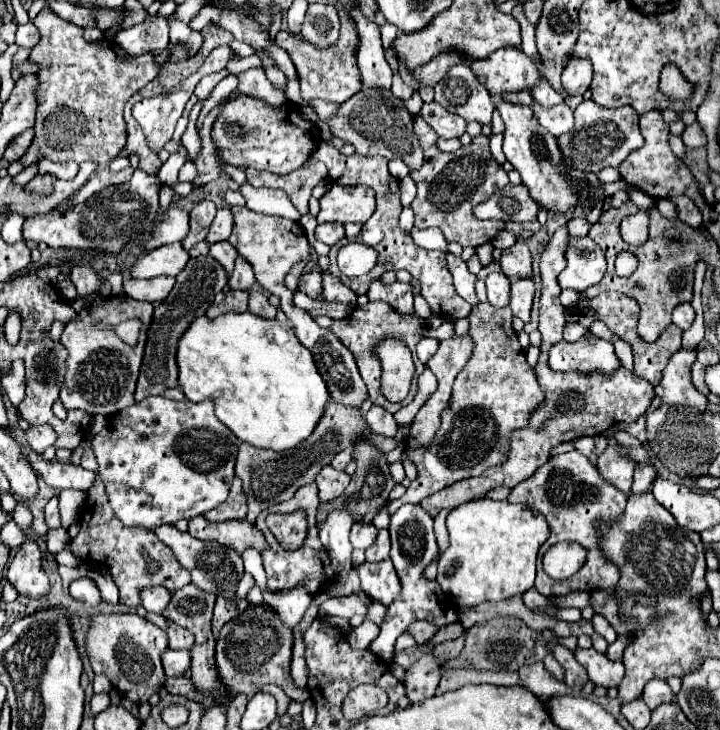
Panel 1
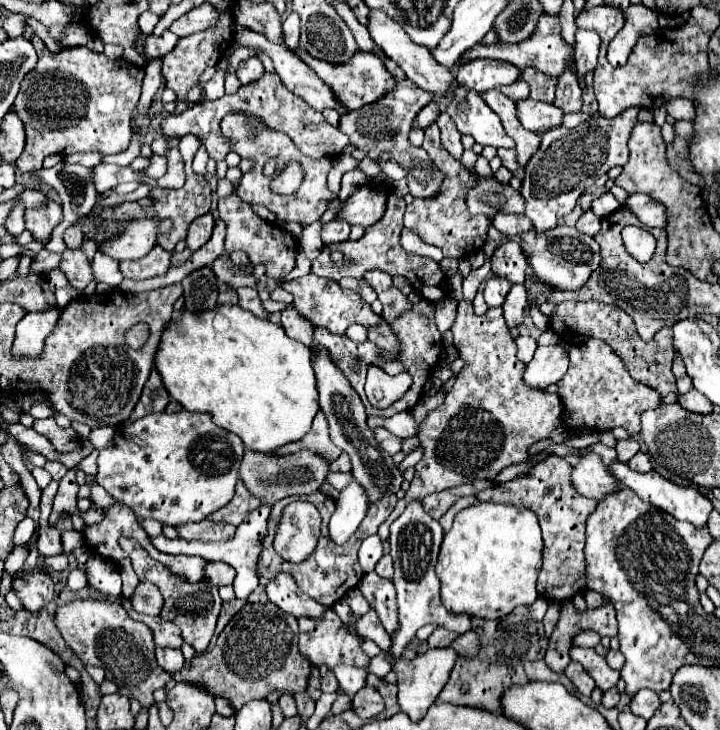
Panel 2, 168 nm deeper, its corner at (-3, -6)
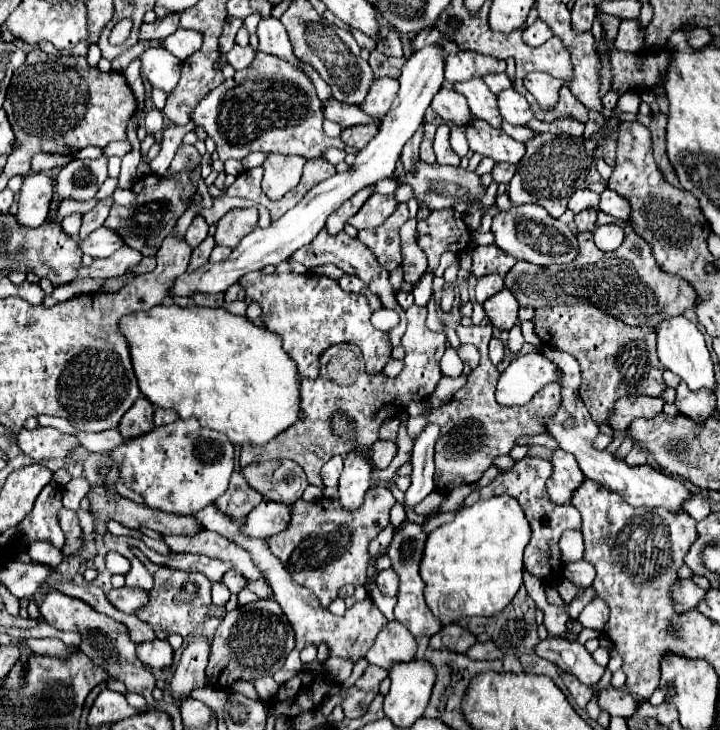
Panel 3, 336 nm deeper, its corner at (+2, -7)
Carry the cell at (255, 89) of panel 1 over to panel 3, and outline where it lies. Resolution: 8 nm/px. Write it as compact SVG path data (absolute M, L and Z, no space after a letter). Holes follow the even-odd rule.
M234 45L234 47L228 51L228 63L230 63L236 71L250 67L252 59L254 59L252 47L238 47L238 45Z

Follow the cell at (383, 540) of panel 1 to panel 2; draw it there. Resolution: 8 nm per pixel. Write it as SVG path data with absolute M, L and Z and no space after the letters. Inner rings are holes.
M383 556L383 558L377 562L375 572L377 572L381 578L389 578L389 580L391 580L391 574L393 574L393 564L391 564L391 558L389 558L389 556Z

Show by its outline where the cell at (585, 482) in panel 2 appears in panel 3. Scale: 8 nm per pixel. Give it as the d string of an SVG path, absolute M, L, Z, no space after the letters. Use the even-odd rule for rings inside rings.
M560 449L554 451L552 463L554 463L554 473L546 481L550 499L554 503L570 503L570 495L574 495L574 491L582 485L586 477L582 475L582 469L578 467L578 461L574 459L574 455L566 451L560 451Z

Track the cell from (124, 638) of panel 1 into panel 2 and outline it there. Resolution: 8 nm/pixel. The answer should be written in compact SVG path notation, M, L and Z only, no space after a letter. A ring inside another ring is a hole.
M73 600L55 610L55 626L69 648L81 658L83 664L101 666L105 678L119 688L127 688L141 706L157 704L153 692L165 688L171 676L155 662L155 644L151 642L151 630L141 622L127 616L121 600Z

